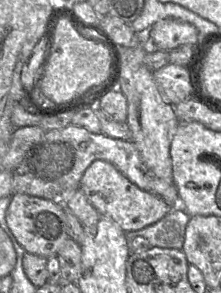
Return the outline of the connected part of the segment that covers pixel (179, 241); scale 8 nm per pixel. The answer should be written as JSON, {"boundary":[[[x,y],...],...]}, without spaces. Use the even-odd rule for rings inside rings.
{"boundary":[[[172,207],[158,222],[140,230],[127,232],[127,241],[137,236],[144,237],[151,247],[181,249],[185,240],[185,230],[191,216],[182,207]]]}

